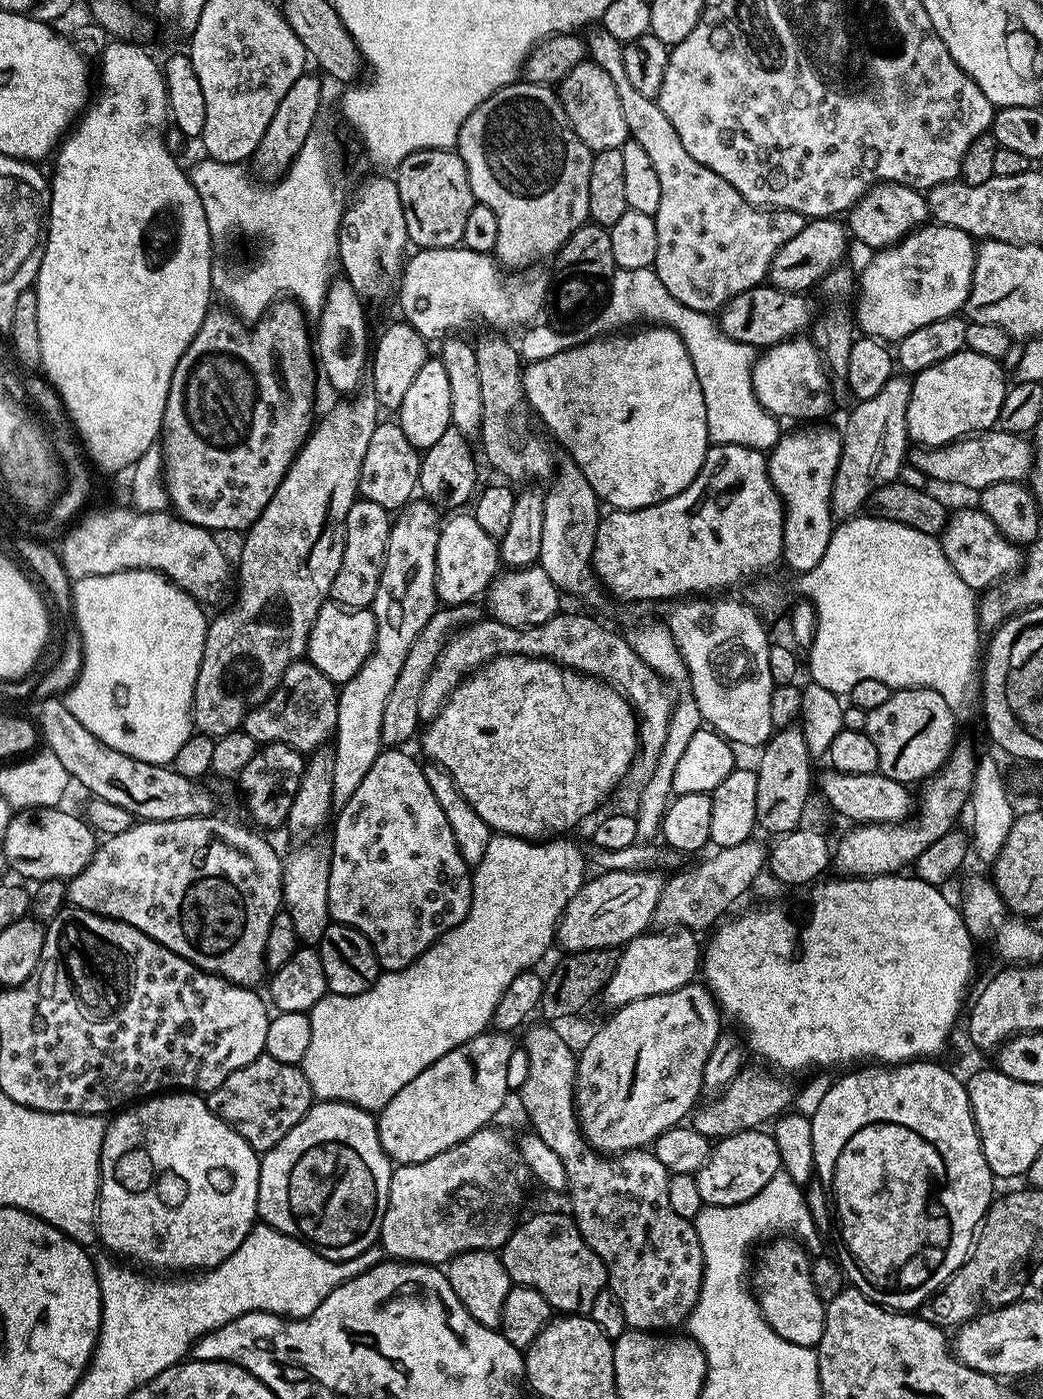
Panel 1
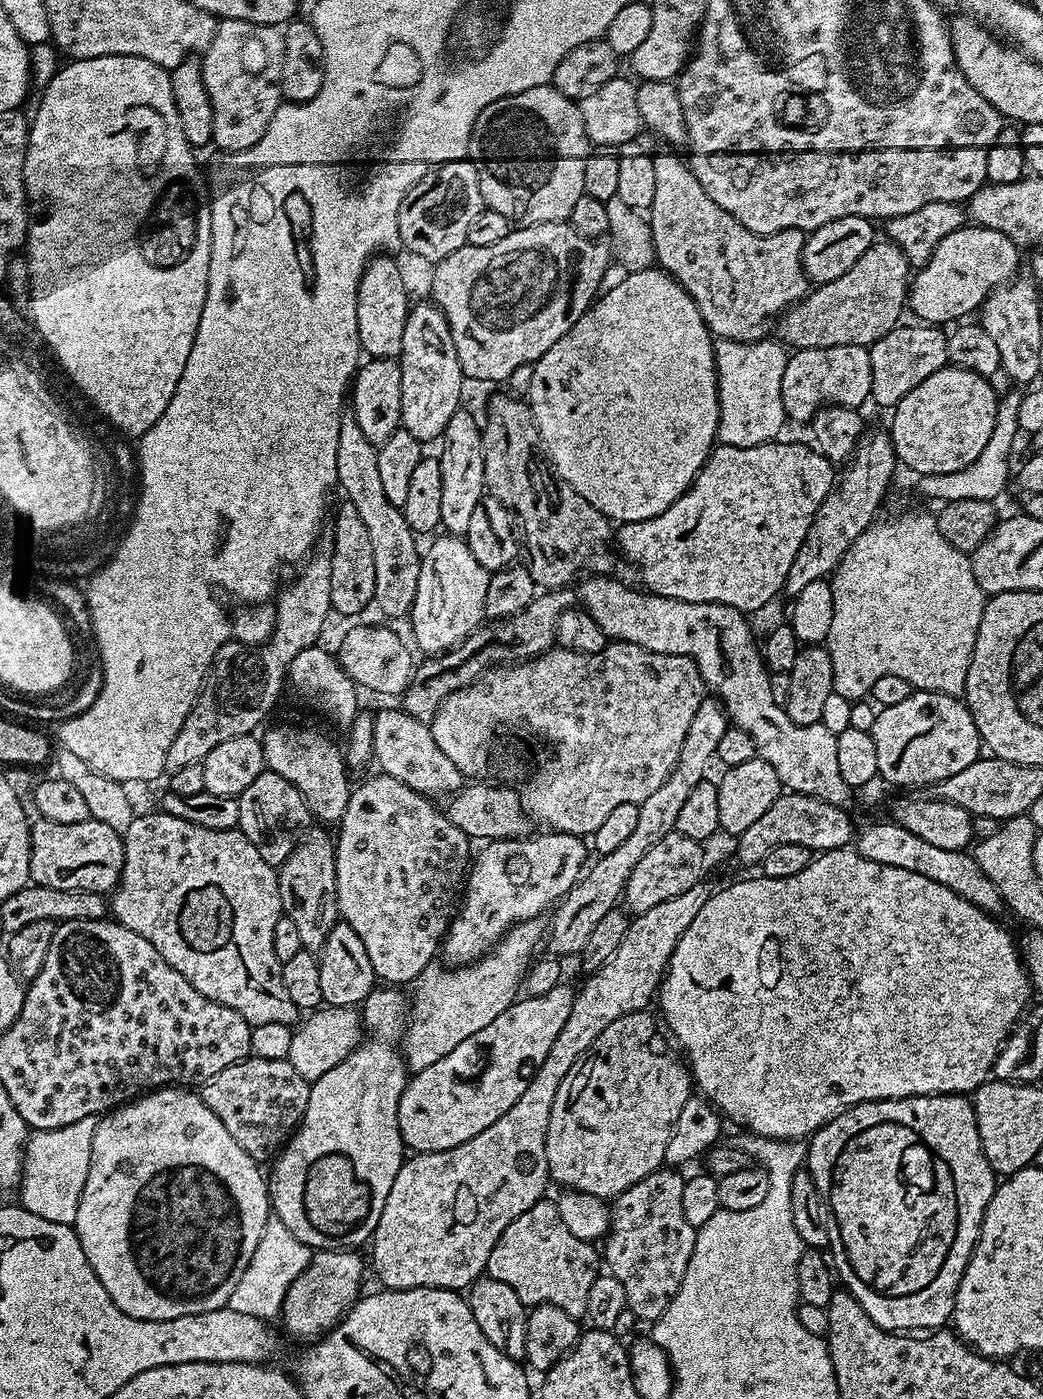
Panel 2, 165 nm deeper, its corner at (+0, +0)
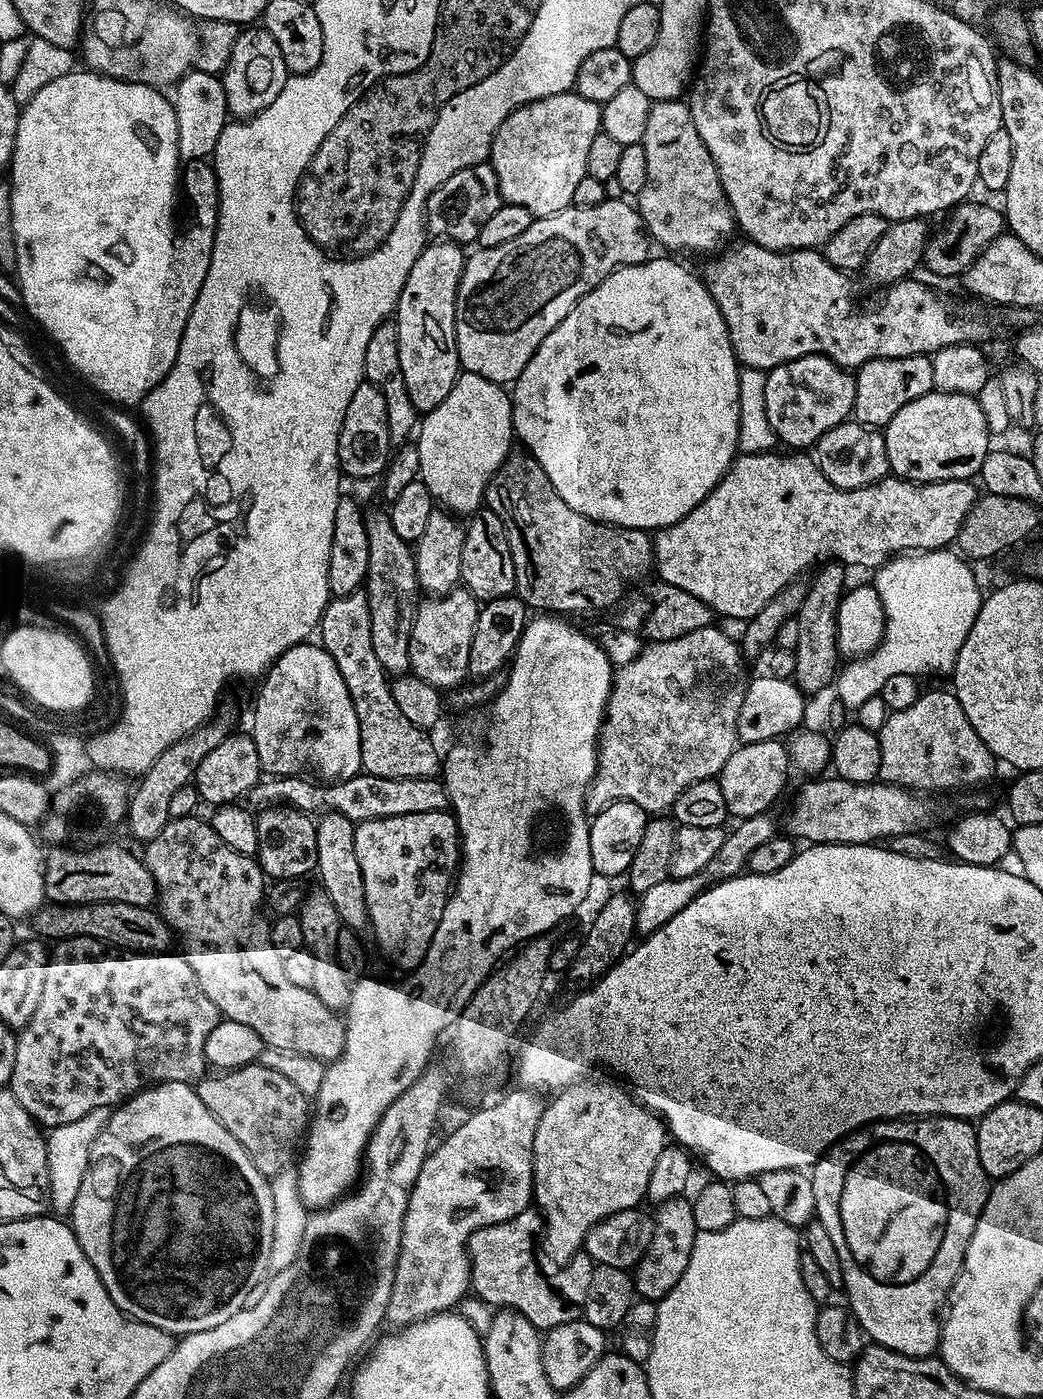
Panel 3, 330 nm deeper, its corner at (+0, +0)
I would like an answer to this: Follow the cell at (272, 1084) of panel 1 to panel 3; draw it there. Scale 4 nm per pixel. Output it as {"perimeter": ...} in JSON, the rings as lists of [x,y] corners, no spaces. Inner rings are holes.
{"perimeter":[[[259,1062],[212,1075],[216,1076],[205,1075],[195,1085],[198,1098],[202,1098],[206,1110],[210,1110],[210,1114],[214,1114],[214,1118],[218,1118],[218,1122],[222,1122],[222,1126],[226,1126],[230,1134],[234,1134],[242,1150],[246,1150],[246,1154],[262,1175],[271,1178],[277,1176],[279,1172],[289,1171],[297,1159],[298,1149],[310,1127],[309,1097],[304,1096],[302,1090],[294,1086],[294,1082],[289,1082],[285,1076],[270,1070],[265,1064]]]}

